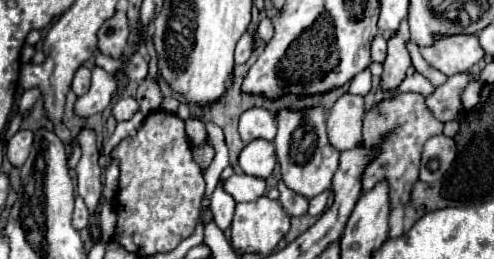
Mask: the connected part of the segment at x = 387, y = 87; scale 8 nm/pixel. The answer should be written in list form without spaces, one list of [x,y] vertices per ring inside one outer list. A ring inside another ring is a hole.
[[[402,22],[402,26],[398,28],[398,34],[388,40],[388,56],[384,62],[384,72],[382,72],[382,82],[380,88],[386,94],[394,94],[400,86],[400,82],[406,78],[406,70],[410,68],[410,54],[404,46],[404,42],[410,40],[410,32],[408,32],[408,22]]]

